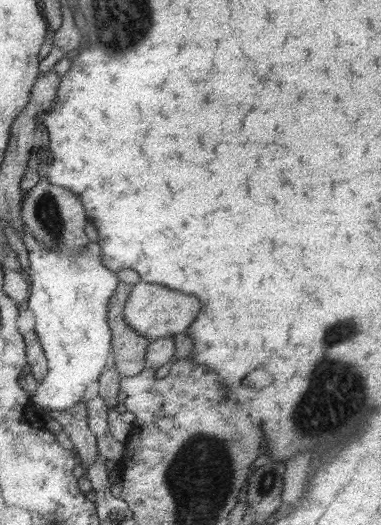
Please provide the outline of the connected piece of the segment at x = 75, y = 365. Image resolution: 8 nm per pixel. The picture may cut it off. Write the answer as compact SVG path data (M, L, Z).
M29 231L21 233L21 237L30 263L25 274L31 286L28 307L36 318L35 332L48 367L46 378L31 394L31 403L43 413L68 410L80 401L87 401L86 389L101 377L112 361L107 305L120 281L115 272L102 265L102 249L96 242L88 243L82 252L62 256L43 247Z

